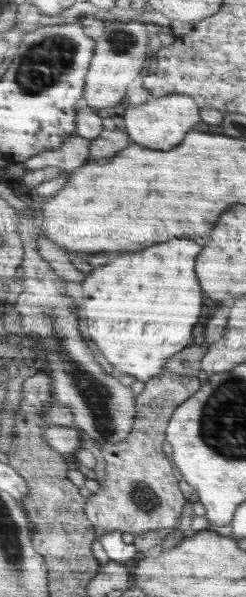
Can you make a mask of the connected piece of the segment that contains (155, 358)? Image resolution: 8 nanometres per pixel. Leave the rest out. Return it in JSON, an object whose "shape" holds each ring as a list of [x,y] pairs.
{"shape":[[[170,240],[146,248],[146,252],[120,254],[112,264],[90,272],[82,282],[83,306],[87,317],[89,336],[100,346],[102,354],[123,373],[136,376],[142,382],[152,380],[166,371],[170,358],[188,348],[194,340],[194,328],[204,314],[204,290],[196,272],[196,260],[202,254],[202,246],[196,240]]]}

